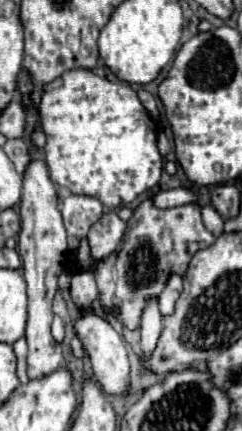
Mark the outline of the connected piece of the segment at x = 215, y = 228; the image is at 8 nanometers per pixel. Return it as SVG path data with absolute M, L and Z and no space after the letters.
M204 206L202 208L202 220L204 220L204 226L214 234L214 236L220 236L224 232L224 220L218 216L218 212L212 208L212 206Z

